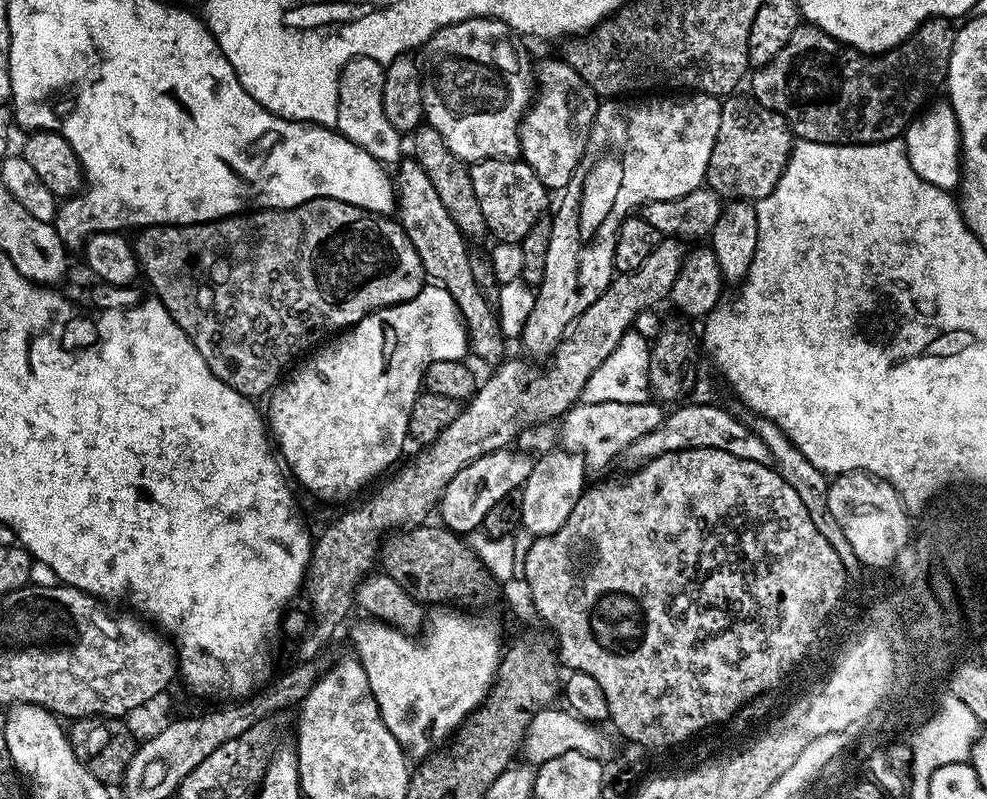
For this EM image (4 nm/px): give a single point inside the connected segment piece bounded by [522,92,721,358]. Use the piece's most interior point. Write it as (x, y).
(639, 150)

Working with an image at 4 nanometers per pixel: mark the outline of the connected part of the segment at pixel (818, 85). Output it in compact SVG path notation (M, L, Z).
M933 16L895 48L873 54L841 44L818 26L802 22L790 34L790 42L750 76L750 96L787 120L793 137L819 144L877 144L897 139L929 103L932 91L948 78L950 54L954 54L957 25L947 16Z

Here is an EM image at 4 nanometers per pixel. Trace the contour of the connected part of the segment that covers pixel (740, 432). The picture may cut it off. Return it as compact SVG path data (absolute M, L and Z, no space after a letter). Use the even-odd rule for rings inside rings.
M684 402L673 407L676 409L665 415L658 430L650 430L650 434L642 434L638 442L634 442L623 452L623 459L628 459L632 466L639 466L666 452L681 452L687 448L709 448L710 450L726 450L726 454L734 454L734 458L746 458L750 462L767 465L773 463L770 450L763 444L762 438L752 432L747 423L742 424L726 409L719 408L716 404L688 403L692 402Z

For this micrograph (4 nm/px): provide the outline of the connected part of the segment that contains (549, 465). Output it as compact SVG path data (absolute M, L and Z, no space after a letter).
M557 450L535 457L530 478L526 478L524 487L518 492L520 520L529 532L529 537L549 536L554 534L554 530L562 530L562 522L570 518L570 510L574 510L578 498L586 490L584 476L586 477L584 459L573 453Z

